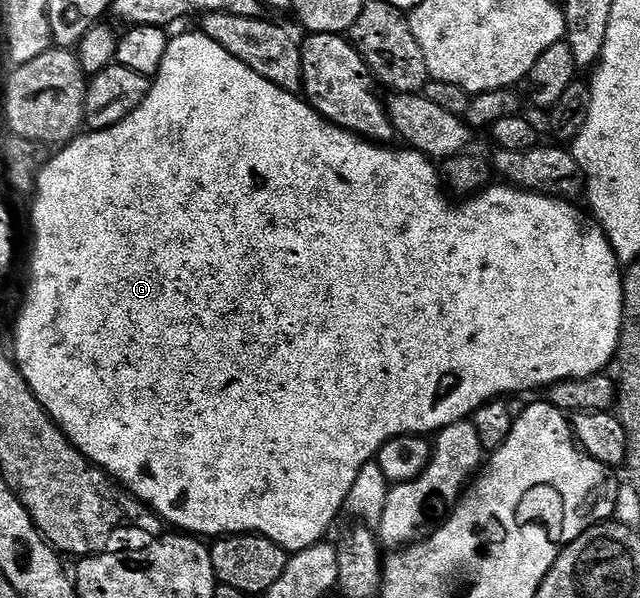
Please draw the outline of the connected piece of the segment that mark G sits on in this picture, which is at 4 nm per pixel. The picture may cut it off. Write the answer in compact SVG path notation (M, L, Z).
M201 32L180 34L169 41L160 70L151 79L146 100L142 100L139 108L130 112L126 120L114 124L109 130L84 132L81 137L84 142L76 142L76 146L59 147L45 164L44 178L40 178L40 206L36 206L36 286L32 286L28 310L24 310L24 318L20 318L20 356L16 359L17 365L22 368L24 376L28 375L27 381L32 382L32 390L44 398L44 406L48 406L48 410L60 418L60 423L64 422L64 430L76 438L79 446L84 446L84 454L92 454L95 462L104 462L112 474L124 478L125 484L136 490L139 502L159 514L167 525L169 522L177 526L180 529L177 531L203 536L208 540L230 534L261 534L277 542L286 551L305 550L325 541L327 534L324 533L335 524L340 510L342 514L345 509L350 488L354 488L354 480L358 480L358 472L362 472L367 462L375 459L391 438L403 438L406 434L432 436L453 426L455 422L471 419L476 409L487 402L505 396L524 396L528 394L527 390L543 391L555 382L602 374L609 369L607 366L613 365L622 332L624 276L621 263L616 261L616 253L600 223L589 217L583 209L580 211L576 204L563 198L531 194L529 190L518 190L507 184L489 185L479 194L465 197L461 206L455 206L448 202L447 193L440 194L442 179L433 159L411 148L388 150L392 148L369 142L366 138L335 126L333 122L327 122L303 97L263 79L253 68L242 64L241 60L226 52L221 44L216 44Z

